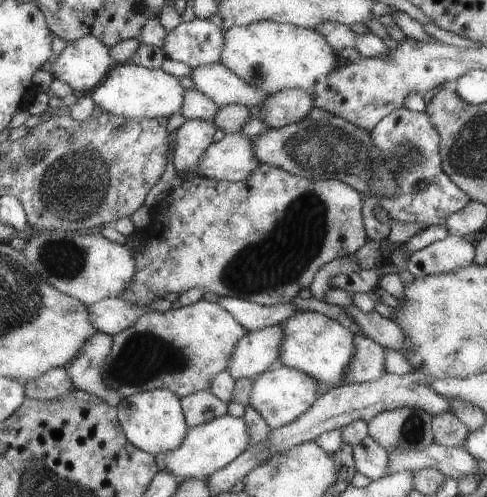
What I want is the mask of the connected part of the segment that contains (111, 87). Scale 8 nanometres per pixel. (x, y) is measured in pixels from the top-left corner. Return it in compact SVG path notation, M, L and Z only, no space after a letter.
M128 62L116 65L107 81L95 90L93 97L97 105L106 112L122 118L136 119L171 117L182 108L186 94L187 90L180 84L178 77L162 69L147 69Z

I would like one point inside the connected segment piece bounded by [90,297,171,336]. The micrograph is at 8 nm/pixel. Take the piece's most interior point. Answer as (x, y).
(112, 315)

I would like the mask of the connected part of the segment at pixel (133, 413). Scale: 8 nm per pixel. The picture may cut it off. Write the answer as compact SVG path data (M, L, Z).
M152 389L124 397L119 404L120 422L127 430L128 438L140 449L150 454L168 454L183 444L190 432L183 411L182 398L168 389Z

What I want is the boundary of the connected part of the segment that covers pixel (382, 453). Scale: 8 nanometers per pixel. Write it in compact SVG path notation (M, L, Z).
M370 435L366 436L354 448L356 470L373 481L384 477L388 468L388 451L380 446Z

